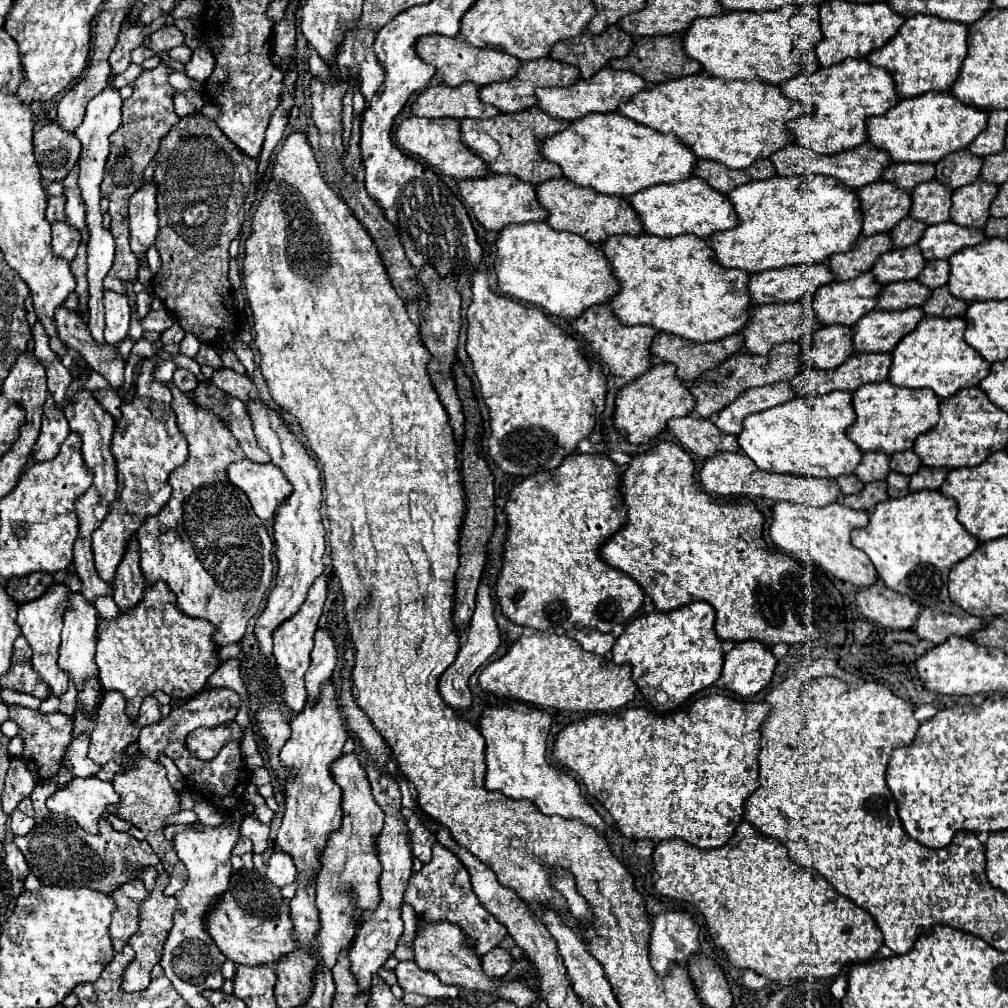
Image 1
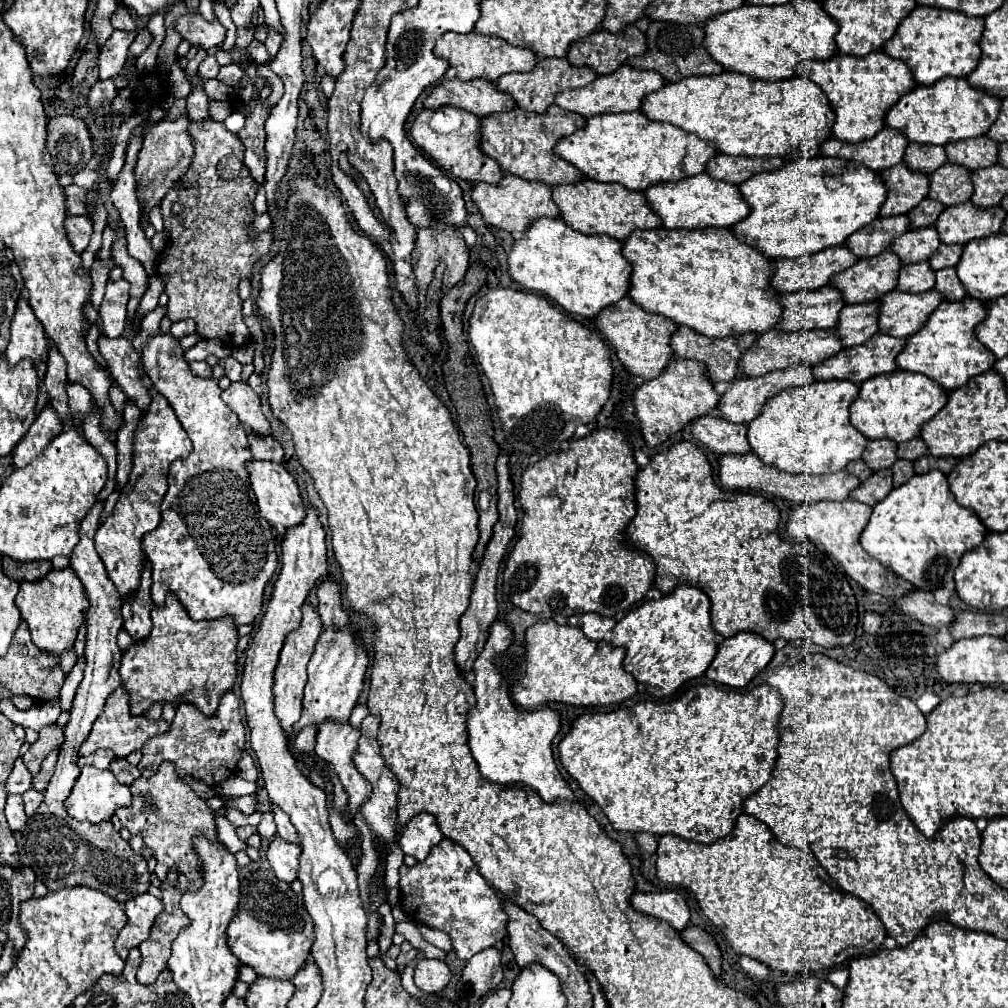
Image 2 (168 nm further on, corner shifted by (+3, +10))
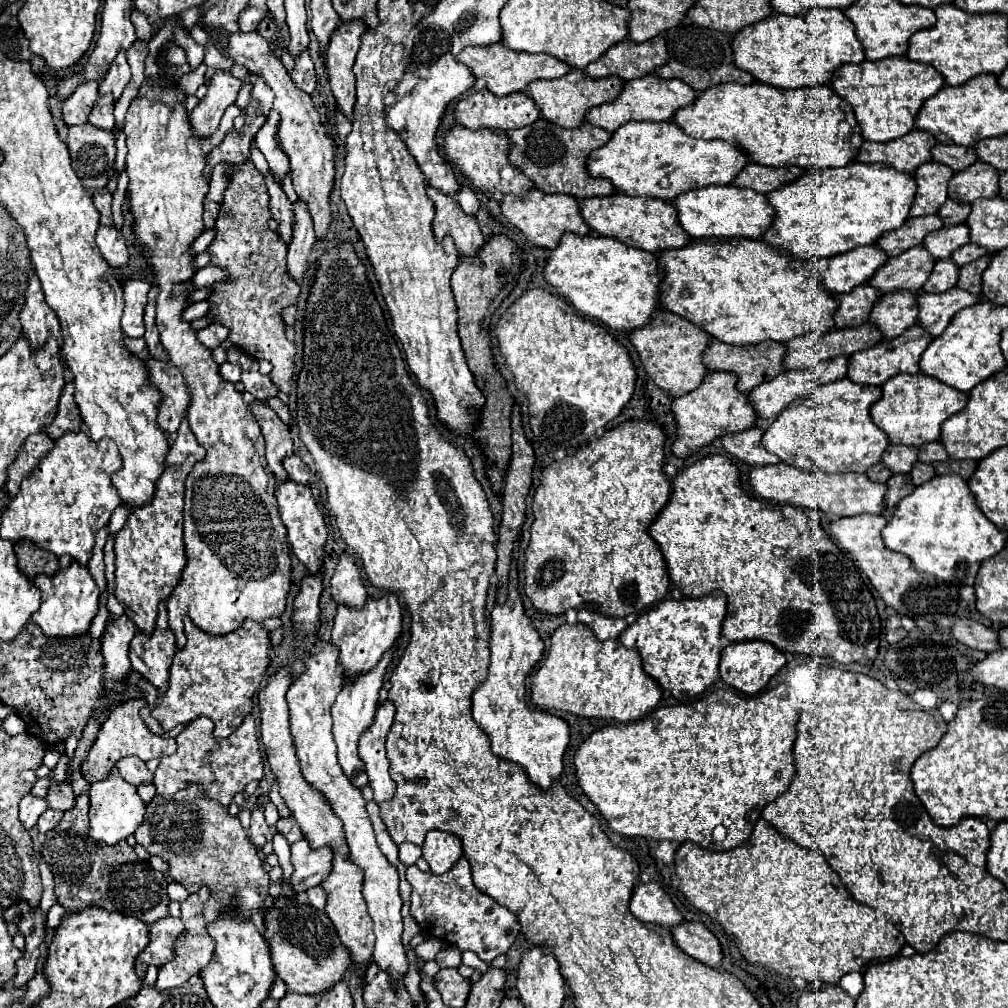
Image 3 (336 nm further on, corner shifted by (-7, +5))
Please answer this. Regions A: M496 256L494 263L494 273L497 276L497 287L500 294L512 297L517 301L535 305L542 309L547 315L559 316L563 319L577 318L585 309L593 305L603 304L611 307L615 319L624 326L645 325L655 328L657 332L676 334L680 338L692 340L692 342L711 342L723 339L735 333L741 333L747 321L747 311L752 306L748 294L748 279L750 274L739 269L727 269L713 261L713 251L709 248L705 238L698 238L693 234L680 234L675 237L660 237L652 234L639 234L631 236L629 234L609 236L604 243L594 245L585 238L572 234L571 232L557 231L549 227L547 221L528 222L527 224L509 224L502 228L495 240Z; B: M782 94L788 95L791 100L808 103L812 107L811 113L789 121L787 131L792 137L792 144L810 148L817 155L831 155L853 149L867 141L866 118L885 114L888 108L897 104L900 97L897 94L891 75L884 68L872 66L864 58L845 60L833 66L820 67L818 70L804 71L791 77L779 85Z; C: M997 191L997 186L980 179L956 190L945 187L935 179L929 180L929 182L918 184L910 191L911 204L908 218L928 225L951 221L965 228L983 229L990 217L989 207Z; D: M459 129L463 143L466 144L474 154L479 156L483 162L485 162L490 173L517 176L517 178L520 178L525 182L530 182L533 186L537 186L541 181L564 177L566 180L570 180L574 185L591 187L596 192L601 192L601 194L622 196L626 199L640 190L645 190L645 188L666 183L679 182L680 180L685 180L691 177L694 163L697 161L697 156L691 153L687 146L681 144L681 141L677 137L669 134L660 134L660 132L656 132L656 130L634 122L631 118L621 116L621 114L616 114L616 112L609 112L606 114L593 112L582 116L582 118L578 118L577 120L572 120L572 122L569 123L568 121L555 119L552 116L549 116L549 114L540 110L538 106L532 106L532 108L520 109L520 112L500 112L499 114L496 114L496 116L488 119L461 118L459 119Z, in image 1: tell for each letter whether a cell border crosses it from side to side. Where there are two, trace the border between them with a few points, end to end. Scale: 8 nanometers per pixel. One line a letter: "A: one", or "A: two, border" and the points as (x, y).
A: two, border (598, 245), (608, 262), (611, 274), (618, 284), (618, 290), (607, 303)
B: one
C: two, border (952, 190), (949, 207), (950, 220)
D: two, border (569, 123), (561, 131), (546, 134), (536, 143), (540, 155), (553, 162), (562, 176)

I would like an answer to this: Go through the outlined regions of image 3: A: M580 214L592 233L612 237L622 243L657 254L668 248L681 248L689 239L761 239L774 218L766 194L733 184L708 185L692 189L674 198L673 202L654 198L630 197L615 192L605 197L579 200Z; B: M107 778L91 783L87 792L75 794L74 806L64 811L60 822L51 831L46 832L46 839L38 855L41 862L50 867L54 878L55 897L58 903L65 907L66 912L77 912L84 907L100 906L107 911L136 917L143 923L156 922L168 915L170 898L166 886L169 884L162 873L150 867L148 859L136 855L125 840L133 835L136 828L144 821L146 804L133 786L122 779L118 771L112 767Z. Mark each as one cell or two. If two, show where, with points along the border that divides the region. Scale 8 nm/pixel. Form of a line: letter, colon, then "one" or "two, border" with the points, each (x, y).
A: two, border (673, 202), (672, 206), (675, 209), (679, 225), (691, 237)
B: two, border (88, 791), (87, 832), (93, 838), (107, 845), (113, 845), (121, 838), (124, 839)

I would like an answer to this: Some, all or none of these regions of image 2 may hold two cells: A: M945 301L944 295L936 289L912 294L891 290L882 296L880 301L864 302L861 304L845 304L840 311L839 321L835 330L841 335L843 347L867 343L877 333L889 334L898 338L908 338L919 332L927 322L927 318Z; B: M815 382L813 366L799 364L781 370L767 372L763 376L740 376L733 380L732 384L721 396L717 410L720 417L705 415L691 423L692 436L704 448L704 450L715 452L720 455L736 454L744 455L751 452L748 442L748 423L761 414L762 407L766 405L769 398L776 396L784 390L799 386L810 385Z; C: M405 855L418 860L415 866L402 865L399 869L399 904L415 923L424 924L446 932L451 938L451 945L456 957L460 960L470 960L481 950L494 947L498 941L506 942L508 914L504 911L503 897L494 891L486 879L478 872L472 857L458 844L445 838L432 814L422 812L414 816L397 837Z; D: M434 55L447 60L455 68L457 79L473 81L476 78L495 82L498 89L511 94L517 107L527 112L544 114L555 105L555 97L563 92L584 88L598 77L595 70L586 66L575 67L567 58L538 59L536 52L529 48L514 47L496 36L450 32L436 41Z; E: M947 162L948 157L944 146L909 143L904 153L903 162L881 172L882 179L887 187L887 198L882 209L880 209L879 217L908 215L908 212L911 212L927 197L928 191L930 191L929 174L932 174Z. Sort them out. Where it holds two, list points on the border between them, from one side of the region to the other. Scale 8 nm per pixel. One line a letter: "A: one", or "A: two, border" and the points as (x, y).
A: two, border (880, 301), (878, 314), (879, 332)
B: two, border (720, 417), (727, 421), (747, 424)
C: two, border (444, 837), (429, 851), (423, 860), (418, 861)
D: two, border (538, 59), (529, 71), (506, 73), (495, 82)
E: two, border (903, 162), (914, 171), (923, 172), (928, 175)

